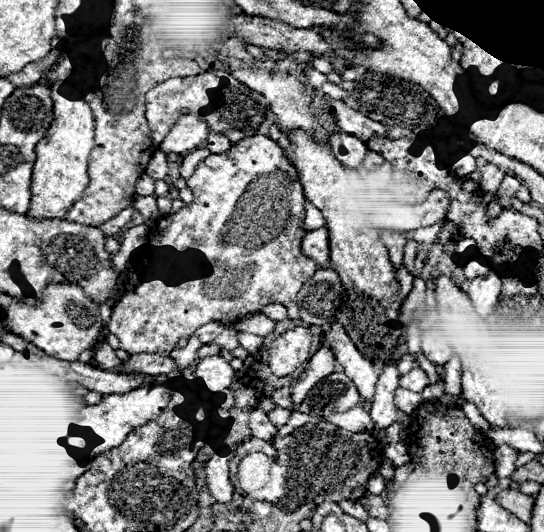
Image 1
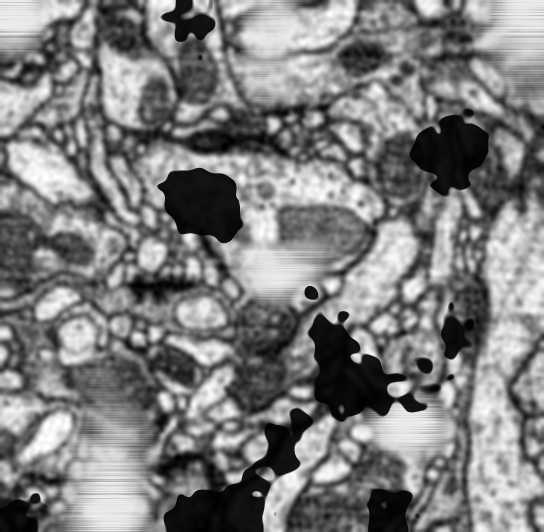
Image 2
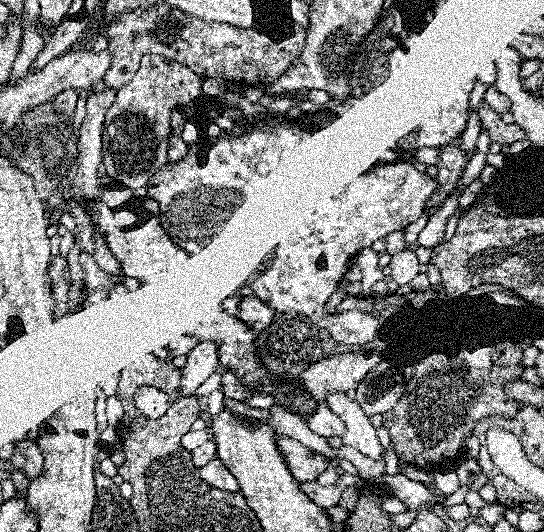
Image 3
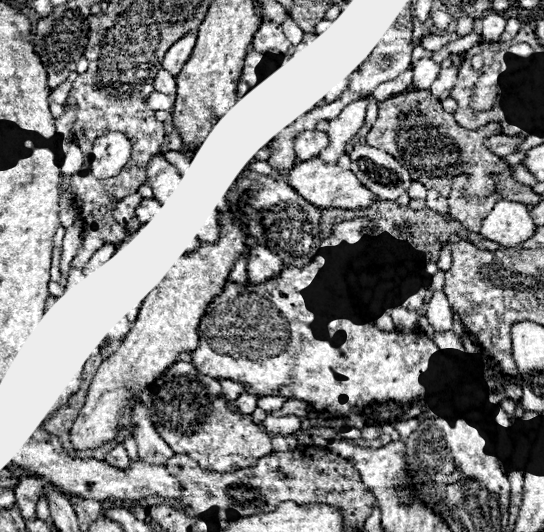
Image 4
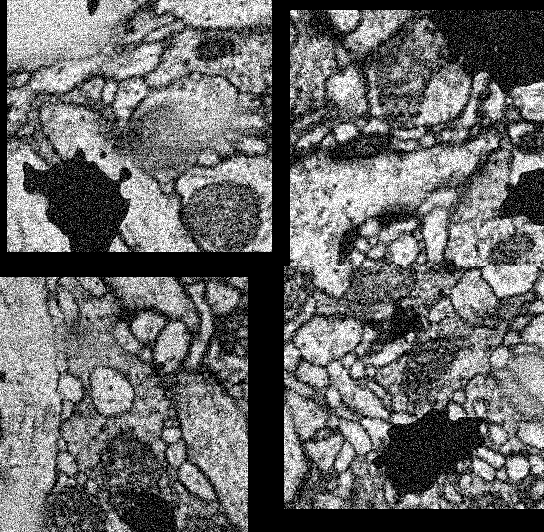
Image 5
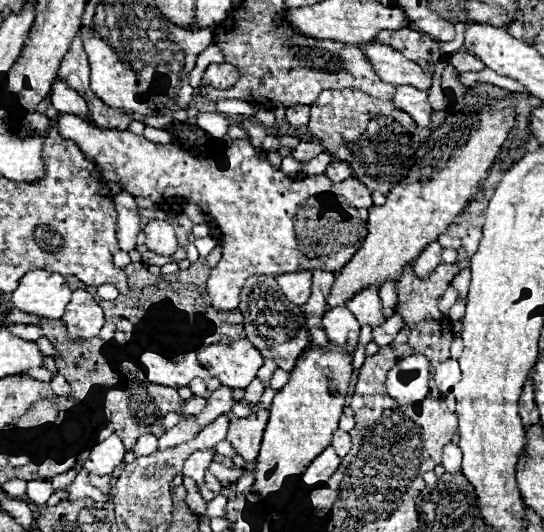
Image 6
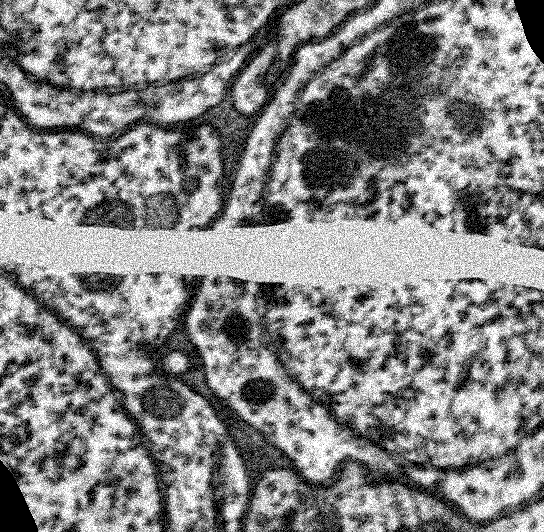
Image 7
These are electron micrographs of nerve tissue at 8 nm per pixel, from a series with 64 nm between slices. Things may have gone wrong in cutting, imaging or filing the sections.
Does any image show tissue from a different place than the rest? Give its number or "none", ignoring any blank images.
7

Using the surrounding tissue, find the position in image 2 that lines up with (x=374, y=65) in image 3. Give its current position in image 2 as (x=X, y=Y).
(x=157, y=80)

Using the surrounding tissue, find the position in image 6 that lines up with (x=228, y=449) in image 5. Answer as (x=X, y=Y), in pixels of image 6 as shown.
(x=291, y=439)

